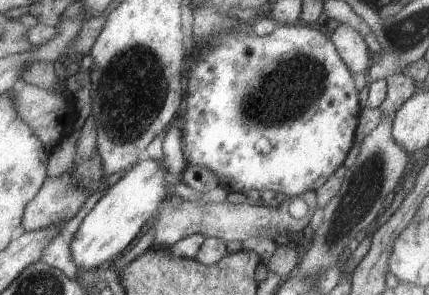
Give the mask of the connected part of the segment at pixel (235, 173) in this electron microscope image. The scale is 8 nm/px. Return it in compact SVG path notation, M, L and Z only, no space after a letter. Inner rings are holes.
M289 24L287 27L279 25L272 33L264 37L255 33L247 33L243 28L221 33L212 42L203 45L194 51L186 65L185 92L182 110L177 115L175 125L181 129L181 149L183 157L188 164L199 165L215 173L219 184L228 192L247 193L247 191L260 191L271 189L275 193L284 193L288 197L301 197L306 192L316 192L319 187L327 183L327 179L343 167L347 153L355 143L355 131L359 125L361 105L359 103L359 91L353 81L353 73L343 63L333 42L320 30L304 26Z

